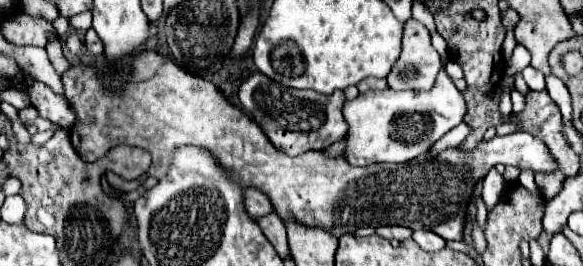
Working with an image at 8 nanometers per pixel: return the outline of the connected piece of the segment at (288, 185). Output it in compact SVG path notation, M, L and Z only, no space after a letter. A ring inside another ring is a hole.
M143 51L135 63L133 63L133 75L129 83L123 87L121 97L113 95L111 91L105 91L103 83L97 79L95 69L81 69L81 67L69 67L63 73L63 83L67 87L65 95L71 103L71 109L77 115L77 121L73 123L69 131L71 145L75 147L77 155L83 161L97 161L107 155L109 149L117 145L133 145L141 147L151 153L153 163L149 167L147 177L161 179L171 163L171 155L179 147L201 147L207 149L217 163L227 171L227 175L233 177L235 183L241 187L255 187L261 189L269 201L273 203L273 211L283 219L295 219L301 225L307 227L319 227L329 231L335 237L341 237L345 233L355 233L359 227L379 227L379 225L403 225L409 229L431 229L437 235L441 235L445 241L461 241L463 233L463 219L467 201L471 199L471 191L477 185L479 179L485 177L489 167L503 163L513 165L517 169L531 169L531 171L543 171L551 173L557 167L557 161L547 151L545 143L525 131L517 131L505 137L493 137L491 141L483 141L473 153L465 153L459 149L447 149L439 155L431 157L429 153L419 155L411 163L403 165L367 165L367 167L351 167L343 157L329 159L321 151L307 151L299 157L283 155L283 151L275 149L267 135L263 135L261 127L251 121L245 113L241 113L237 107L229 105L227 99L221 95L221 91L201 79L185 73L181 67L177 67L171 59L155 53L155 51Z

